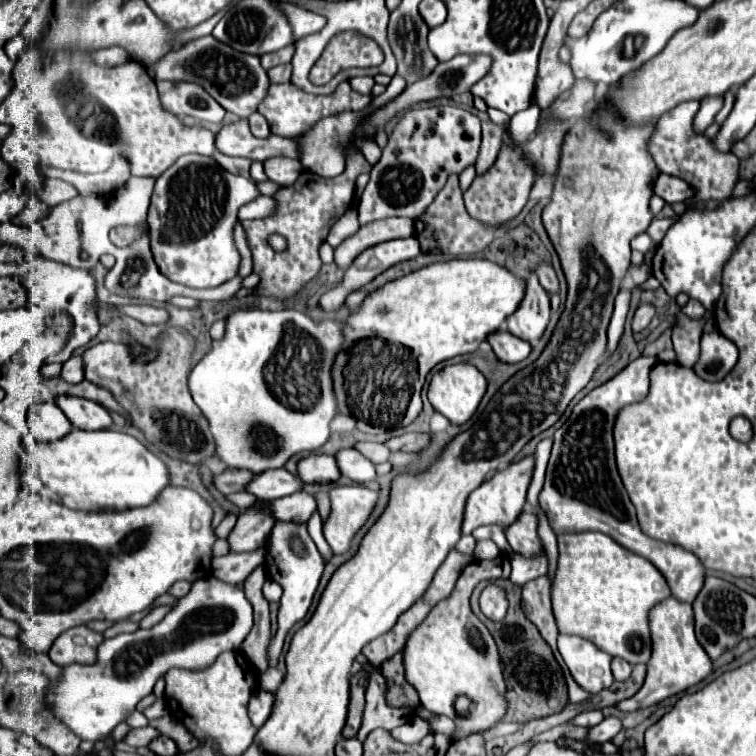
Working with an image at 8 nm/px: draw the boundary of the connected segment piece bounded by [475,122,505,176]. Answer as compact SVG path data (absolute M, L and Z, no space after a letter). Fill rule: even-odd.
M483 122L483 142L481 142L479 158L475 164L477 176L483 176L495 164L499 150L503 146L503 134L505 134L503 126L497 126L493 122Z

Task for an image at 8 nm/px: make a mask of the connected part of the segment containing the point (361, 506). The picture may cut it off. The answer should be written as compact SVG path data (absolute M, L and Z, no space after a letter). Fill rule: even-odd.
M361 484L335 486L331 496L331 516L323 526L323 534L335 554L351 550L351 542L359 528L365 526L379 502L379 492Z

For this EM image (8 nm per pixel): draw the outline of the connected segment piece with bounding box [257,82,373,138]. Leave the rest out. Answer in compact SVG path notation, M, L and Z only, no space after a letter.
M285 82L285 84L271 84L269 86L267 96L259 104L257 112L267 118L271 134L299 138L305 132L309 132L319 120L327 118L329 114L335 116L335 114L341 114L341 112L361 112L361 110L369 108L371 102L373 102L371 94L359 94L349 84L341 84L337 88L337 92L331 94L331 96L313 96L313 94L305 94L303 90L299 90L291 82Z

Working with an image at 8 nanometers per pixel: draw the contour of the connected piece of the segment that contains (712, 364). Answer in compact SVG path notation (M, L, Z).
M709 332L701 338L701 358L695 364L697 376L717 382L737 364L737 346L719 332Z

